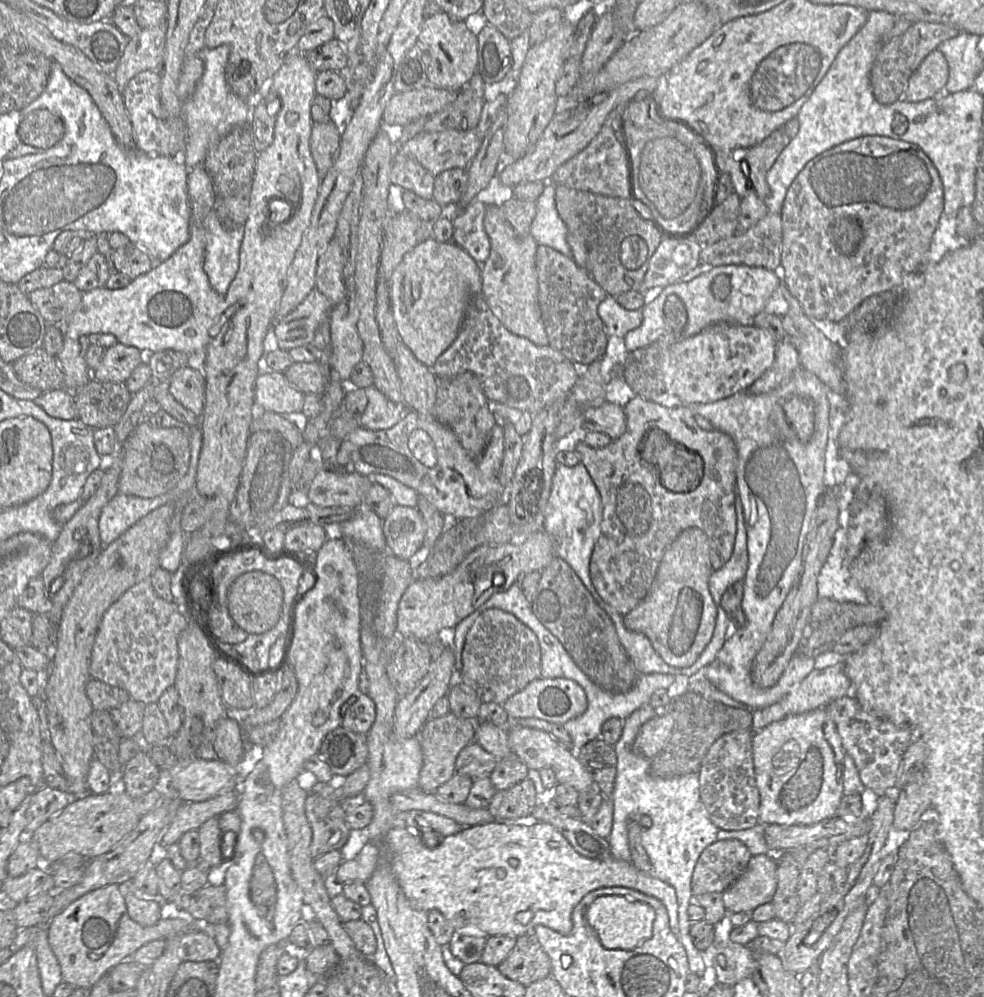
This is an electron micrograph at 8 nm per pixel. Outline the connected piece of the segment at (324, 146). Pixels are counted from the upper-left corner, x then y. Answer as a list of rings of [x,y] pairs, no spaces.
[[[332,122],[314,123],[310,138],[310,150],[317,170],[325,175],[333,166],[340,147],[340,129]]]

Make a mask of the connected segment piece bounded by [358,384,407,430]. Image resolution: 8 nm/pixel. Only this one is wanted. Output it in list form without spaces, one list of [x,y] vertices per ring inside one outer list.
[[[373,384],[364,388],[366,396],[366,407],[358,419],[359,426],[369,430],[386,430],[397,424],[404,412],[407,410],[404,404],[397,404],[390,401]]]

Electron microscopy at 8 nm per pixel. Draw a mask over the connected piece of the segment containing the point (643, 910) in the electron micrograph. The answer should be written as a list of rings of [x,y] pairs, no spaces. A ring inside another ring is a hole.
[[[604,895],[591,903],[586,919],[604,948],[631,950],[651,937],[655,911],[630,896]]]

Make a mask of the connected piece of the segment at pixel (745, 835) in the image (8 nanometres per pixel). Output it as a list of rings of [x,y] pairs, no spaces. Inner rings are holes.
[[[648,703],[630,714],[625,720],[619,740],[614,744],[617,757],[614,790],[611,795],[613,802],[613,821],[609,837],[610,854],[622,861],[631,861],[628,843],[628,823],[636,815],[647,815],[652,820],[652,826],[642,829],[641,845],[650,864],[652,876],[671,885],[676,892],[678,903],[678,925],[681,943],[686,951],[690,972],[701,977],[705,971],[703,951],[698,950],[689,935],[690,921],[687,910],[693,901],[691,878],[697,860],[703,850],[717,840],[737,839],[750,851],[752,856],[767,854],[778,862],[783,851],[770,851],[764,837],[767,825],[758,822],[752,828],[744,830],[721,830],[709,818],[708,812],[700,799],[699,773],[690,773],[670,779],[651,775],[650,759],[633,752],[633,743],[641,726],[652,719],[658,712],[666,712],[670,708],[654,709]]]

